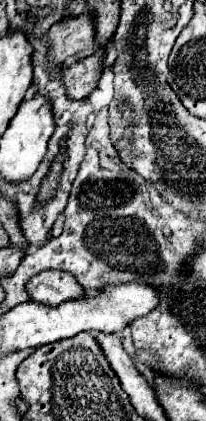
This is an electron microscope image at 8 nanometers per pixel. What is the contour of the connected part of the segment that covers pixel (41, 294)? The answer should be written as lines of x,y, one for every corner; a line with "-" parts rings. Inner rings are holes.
47,270
37,274
27,284
27,290
31,292
31,300
47,306
55,306
63,300
75,300
79,296
85,296
83,286
75,280
75,276
61,270

